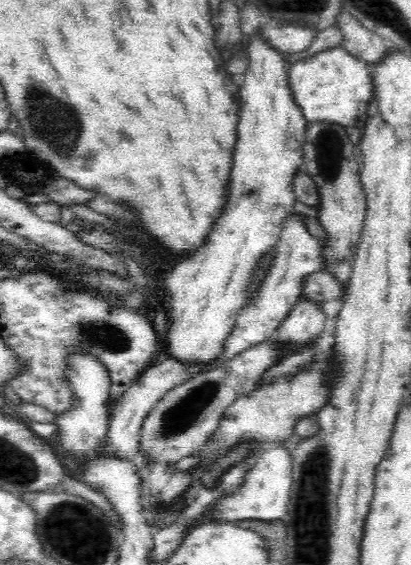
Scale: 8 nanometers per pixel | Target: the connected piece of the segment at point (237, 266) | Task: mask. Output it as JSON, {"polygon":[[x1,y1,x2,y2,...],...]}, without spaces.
{"polygon":[[256,32,248,40,249,67,244,71,245,79,238,91,239,121,237,125,237,143,233,149,233,167,227,188,227,204,221,218,212,227,206,243,195,253,185,256,183,261,167,275,165,287,171,300,165,306,167,321,161,327,161,338,166,344,168,357,182,363,205,365,213,363,223,355,226,340,237,323,239,311,248,301,248,285,255,277,255,269,263,254,269,253,280,239,287,219,294,215,296,200,293,191,293,177,303,165,302,147,306,144,308,121,301,107,295,103,289,86,290,64,287,53,273,48,263,36]]}

